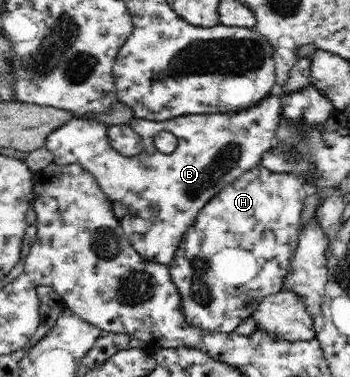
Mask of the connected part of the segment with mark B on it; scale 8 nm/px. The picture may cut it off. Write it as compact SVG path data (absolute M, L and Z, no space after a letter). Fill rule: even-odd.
M277 89L265 101L248 109L237 112L213 114L189 114L166 121L152 121L137 117L129 120L129 126L141 135L144 141L143 150L137 156L123 156L111 148L107 138L107 125L89 118L67 121L65 125L55 129L46 140L45 147L54 154L56 165L79 163L90 172L99 183L104 196L111 202L118 200L127 206L127 214L120 218L120 225L127 234L131 246L151 262L166 263L173 260L184 235L193 226L197 213L227 184L241 177L243 173L259 166L263 154L273 147L275 130L282 118L282 97ZM161 130L172 132L178 140L176 149L168 154L159 154L153 138Z

